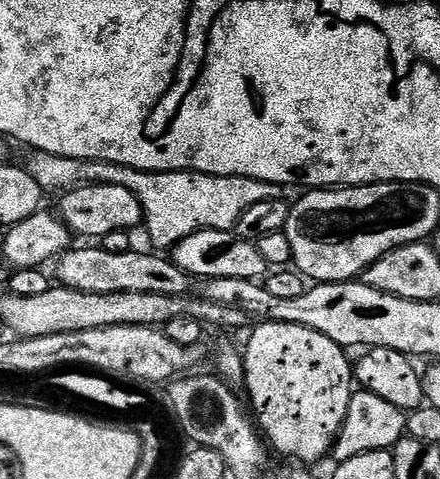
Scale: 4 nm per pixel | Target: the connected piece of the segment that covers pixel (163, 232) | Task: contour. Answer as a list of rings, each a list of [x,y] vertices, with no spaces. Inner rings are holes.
[[[29,149],[25,154],[28,155],[22,159],[22,165],[41,191],[67,192],[75,190],[77,186],[103,184],[121,186],[134,192],[140,207],[144,209],[143,225],[148,225],[152,242],[157,246],[153,247],[160,252],[167,251],[199,230],[232,230],[246,208],[259,202],[279,199],[282,194],[281,187],[253,178],[227,178],[217,174],[198,174],[191,170],[131,170],[129,166],[116,166],[113,162],[87,162],[34,149]]]

